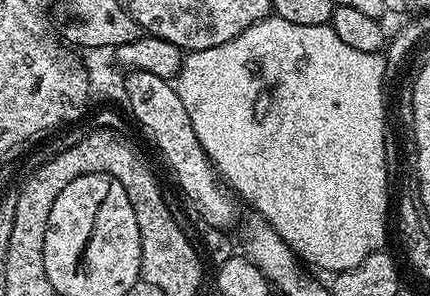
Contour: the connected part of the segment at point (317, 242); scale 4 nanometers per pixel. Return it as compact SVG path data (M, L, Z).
M269 17L250 25L250 29L238 33L234 41L226 41L226 45L185 54L180 65L180 74L174 80L178 97L182 97L186 113L190 113L194 133L198 133L198 141L223 178L239 196L248 197L260 210L257 211L259 218L266 220L292 246L297 255L309 264L312 262L314 266L328 271L327 273L354 269L354 265L362 265L362 261L366 261L370 253L381 250L387 244L384 242L388 239L388 227L390 231L390 213L388 217L388 143L384 140L384 57L380 53L362 53L350 45L345 45L330 25L293 25L291 21Z

